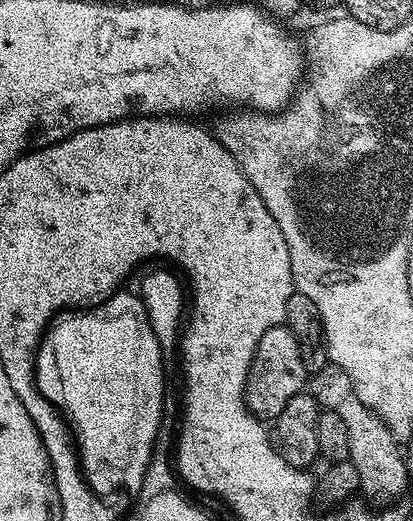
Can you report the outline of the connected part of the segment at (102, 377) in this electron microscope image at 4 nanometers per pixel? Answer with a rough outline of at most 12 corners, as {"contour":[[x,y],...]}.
{"contour":[[137,292],[59,313],[36,354],[99,495],[140,489],[164,354]]}

